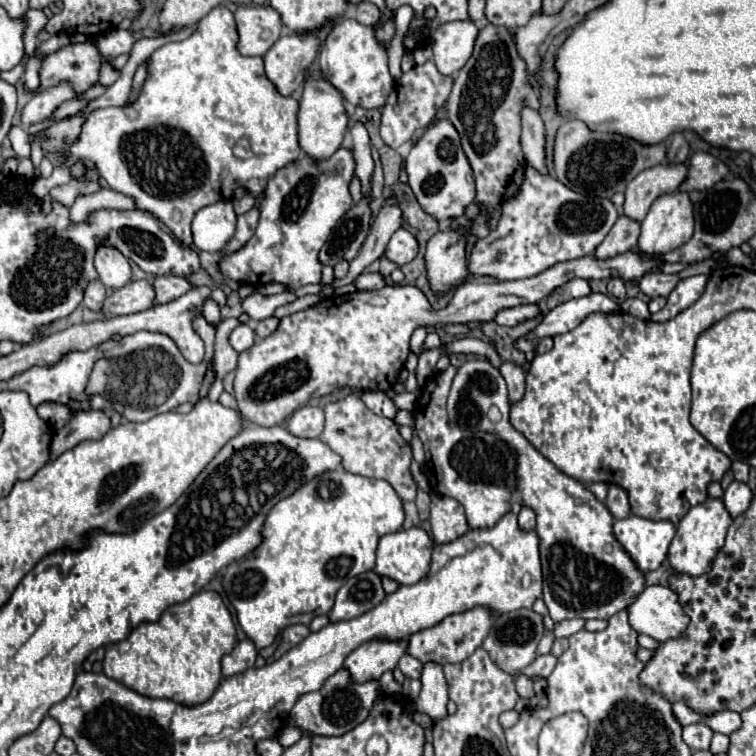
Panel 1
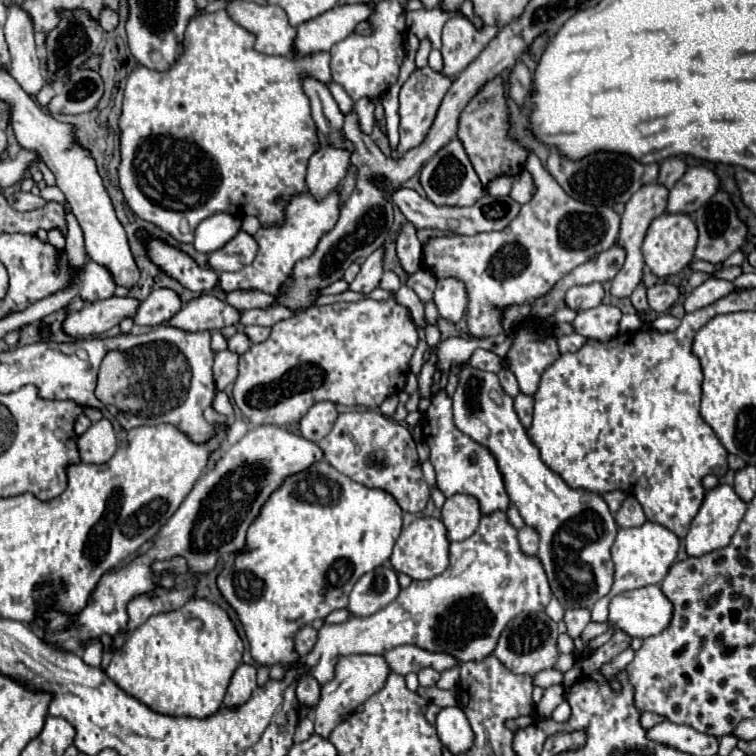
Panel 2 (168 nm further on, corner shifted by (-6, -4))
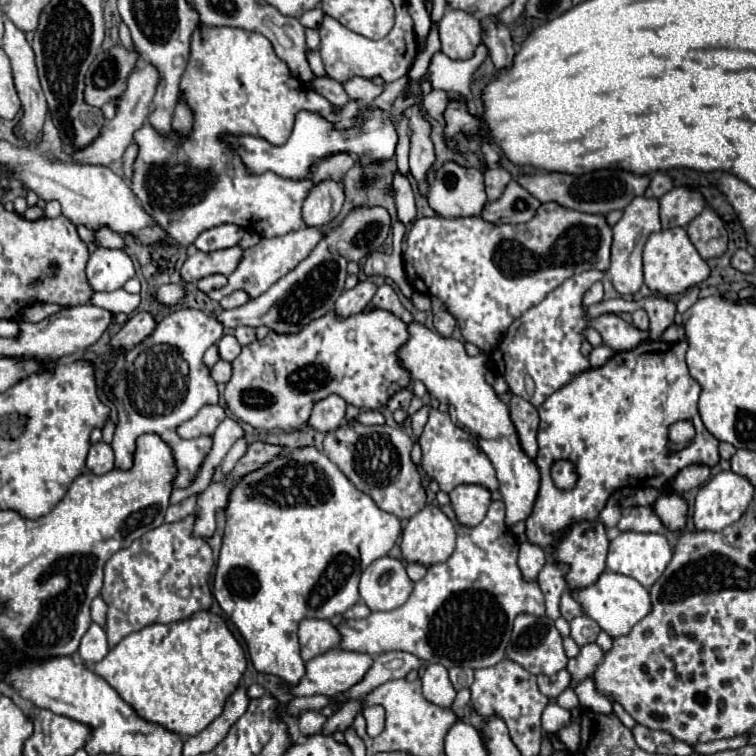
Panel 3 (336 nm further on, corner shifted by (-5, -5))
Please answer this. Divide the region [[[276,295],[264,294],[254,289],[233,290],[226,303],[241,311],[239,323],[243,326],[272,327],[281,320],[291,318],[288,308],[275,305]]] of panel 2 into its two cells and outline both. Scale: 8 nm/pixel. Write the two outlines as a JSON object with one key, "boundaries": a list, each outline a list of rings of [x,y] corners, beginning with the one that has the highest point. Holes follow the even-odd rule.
{"boundaries":[[[[254,289],[233,290],[228,293],[226,303],[240,311],[253,308],[268,308],[275,305],[276,295],[264,294]]],[[[272,305],[268,308],[253,308],[250,310],[241,311],[239,323],[243,326],[257,325],[272,327],[281,320],[291,318],[292,311],[288,308]]]]}

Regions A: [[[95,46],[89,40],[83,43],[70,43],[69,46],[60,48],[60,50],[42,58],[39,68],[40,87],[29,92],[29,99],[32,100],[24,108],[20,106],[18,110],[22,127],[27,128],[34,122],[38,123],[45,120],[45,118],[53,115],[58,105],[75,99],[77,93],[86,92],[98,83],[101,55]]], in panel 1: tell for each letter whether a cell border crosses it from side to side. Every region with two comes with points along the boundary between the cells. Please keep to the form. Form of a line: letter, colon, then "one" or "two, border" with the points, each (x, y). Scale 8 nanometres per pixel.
A: two, border (76, 93), (66, 82), (60, 82), (40, 93), (30, 95)

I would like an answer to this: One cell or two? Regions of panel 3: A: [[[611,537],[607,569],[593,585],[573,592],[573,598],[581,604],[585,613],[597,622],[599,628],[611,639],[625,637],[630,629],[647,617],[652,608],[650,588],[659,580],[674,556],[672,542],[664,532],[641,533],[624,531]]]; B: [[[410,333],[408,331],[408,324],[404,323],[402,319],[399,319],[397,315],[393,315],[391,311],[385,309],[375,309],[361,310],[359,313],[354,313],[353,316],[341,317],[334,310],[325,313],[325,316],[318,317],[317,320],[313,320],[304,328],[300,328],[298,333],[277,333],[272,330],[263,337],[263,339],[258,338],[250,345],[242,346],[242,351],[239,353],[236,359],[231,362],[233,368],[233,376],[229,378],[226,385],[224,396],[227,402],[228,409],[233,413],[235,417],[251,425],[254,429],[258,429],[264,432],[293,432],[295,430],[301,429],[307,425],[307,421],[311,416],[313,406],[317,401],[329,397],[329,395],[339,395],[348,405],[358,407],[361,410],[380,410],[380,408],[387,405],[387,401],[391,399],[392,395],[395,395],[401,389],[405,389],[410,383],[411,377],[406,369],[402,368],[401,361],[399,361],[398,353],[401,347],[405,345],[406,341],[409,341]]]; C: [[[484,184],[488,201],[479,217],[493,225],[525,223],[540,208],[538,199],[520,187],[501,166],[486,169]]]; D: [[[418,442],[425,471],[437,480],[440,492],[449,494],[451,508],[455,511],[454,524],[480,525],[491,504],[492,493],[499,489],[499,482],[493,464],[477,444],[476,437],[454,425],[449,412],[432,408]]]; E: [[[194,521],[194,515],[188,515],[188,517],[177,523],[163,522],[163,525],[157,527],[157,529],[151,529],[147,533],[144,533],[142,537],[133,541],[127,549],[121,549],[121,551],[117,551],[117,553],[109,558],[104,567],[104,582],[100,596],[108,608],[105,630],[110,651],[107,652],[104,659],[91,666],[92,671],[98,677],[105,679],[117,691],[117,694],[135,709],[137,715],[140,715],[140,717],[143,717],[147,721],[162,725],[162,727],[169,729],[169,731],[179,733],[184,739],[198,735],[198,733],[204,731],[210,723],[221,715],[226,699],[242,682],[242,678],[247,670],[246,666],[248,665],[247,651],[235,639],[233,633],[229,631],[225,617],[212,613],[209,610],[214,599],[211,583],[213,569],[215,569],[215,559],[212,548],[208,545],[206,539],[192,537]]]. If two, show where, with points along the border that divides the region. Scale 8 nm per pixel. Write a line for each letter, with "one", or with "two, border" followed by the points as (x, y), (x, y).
A: two, border (607, 569), (620, 574), (626, 574), (636, 579), (649, 590)
B: one
C: two, border (513, 179), (497, 198), (488, 200)
D: two, border (448, 493), (459, 484), (479, 484), (491, 493)
E: two, border (208, 610), (197, 610), (170, 623), (150, 622), (127, 634), (110, 649)

